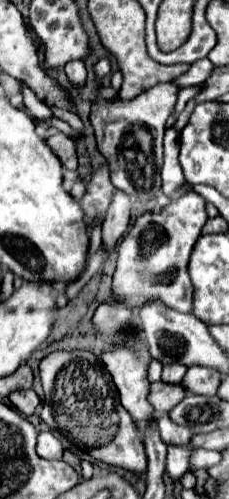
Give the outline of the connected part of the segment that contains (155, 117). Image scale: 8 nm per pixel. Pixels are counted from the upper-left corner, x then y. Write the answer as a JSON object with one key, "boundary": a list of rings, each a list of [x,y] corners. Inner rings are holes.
{"boundary":[[[163,83],[151,87],[147,93],[135,97],[135,101],[113,101],[109,105],[95,103],[91,109],[91,125],[95,129],[97,145],[111,169],[111,183],[127,193],[149,191],[161,187],[163,165],[163,131],[165,121],[173,113],[179,87],[175,83]]]}

